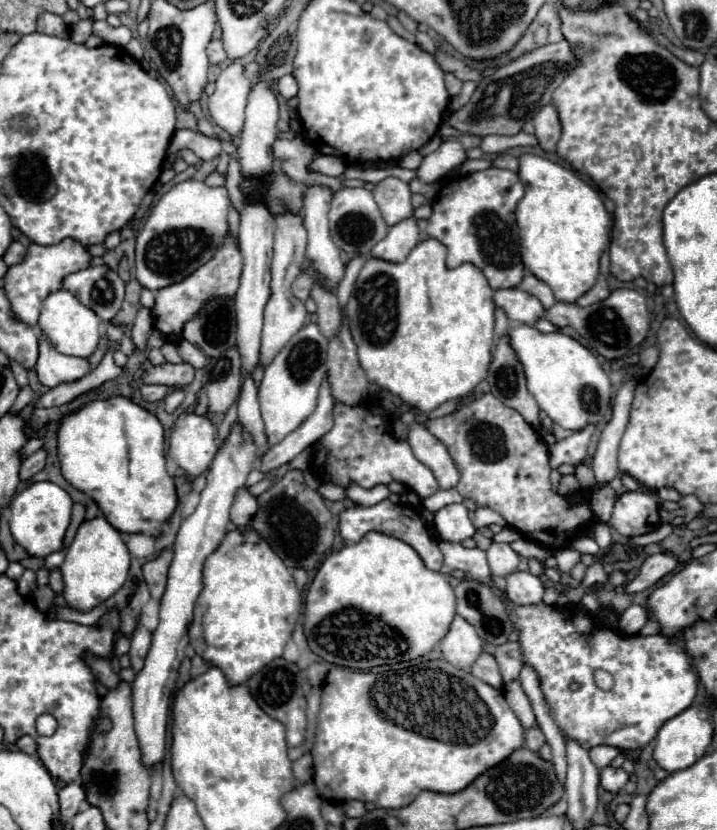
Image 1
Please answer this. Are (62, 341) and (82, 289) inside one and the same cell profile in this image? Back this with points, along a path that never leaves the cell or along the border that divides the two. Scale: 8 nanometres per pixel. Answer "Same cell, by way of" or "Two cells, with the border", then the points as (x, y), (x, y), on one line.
Two cells, with the border (63, 288), (73, 293), (85, 307), (94, 311), (95, 315), (102, 319), (104, 324)

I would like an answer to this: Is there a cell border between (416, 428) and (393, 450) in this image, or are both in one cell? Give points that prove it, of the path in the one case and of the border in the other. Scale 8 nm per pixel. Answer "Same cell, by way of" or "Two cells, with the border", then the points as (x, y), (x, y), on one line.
Two cells, with the border (406, 440), (411, 446), (415, 457), (433, 471), (433, 475), (435, 475), (435, 479), (437, 479), (439, 484), (439, 489)

